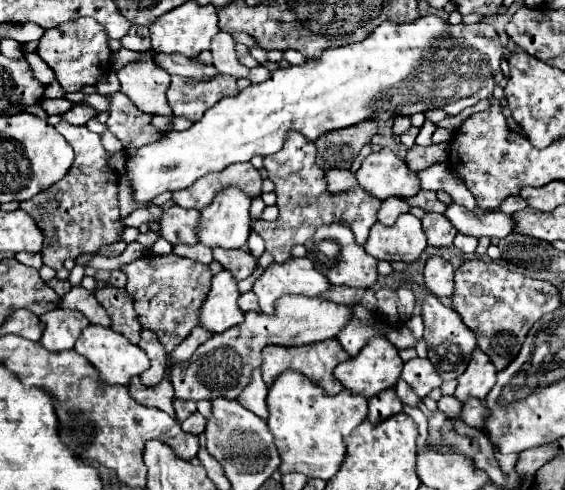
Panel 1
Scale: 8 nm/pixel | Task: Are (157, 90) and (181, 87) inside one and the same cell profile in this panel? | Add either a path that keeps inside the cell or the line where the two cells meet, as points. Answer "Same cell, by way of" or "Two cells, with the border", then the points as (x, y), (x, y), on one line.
Two cells, with the border (171, 75), (170, 86), (167, 90), (167, 100), (168, 105), (172, 108), (172, 113), (174, 114), (174, 116)

